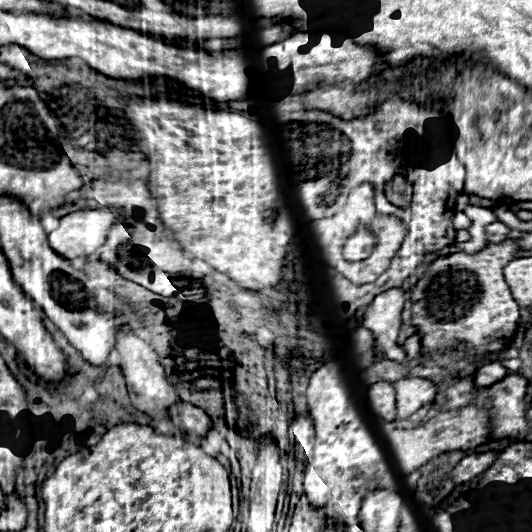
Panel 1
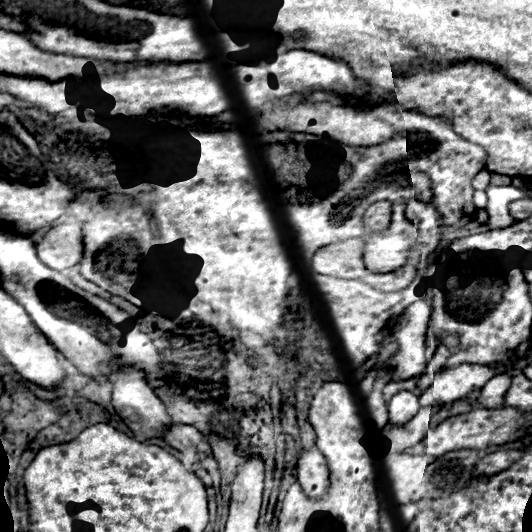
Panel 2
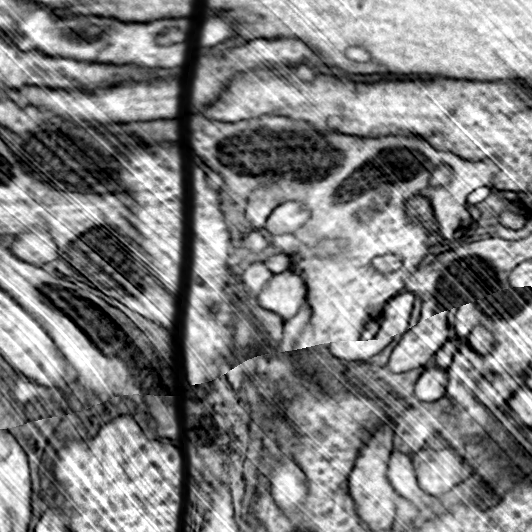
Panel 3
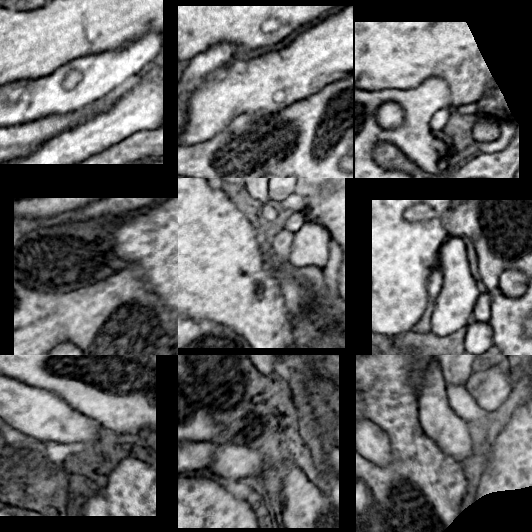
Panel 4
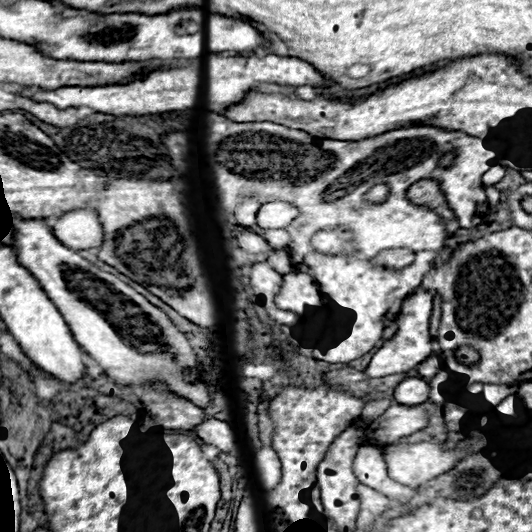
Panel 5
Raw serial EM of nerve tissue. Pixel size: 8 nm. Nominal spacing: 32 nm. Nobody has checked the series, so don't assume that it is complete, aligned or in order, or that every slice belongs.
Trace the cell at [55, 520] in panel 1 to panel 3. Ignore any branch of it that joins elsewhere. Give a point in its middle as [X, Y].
[138, 522]

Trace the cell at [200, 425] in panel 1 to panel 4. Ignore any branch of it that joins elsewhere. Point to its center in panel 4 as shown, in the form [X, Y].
[239, 463]

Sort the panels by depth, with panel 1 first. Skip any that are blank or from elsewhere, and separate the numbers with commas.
1, 2, 5, 3, 4

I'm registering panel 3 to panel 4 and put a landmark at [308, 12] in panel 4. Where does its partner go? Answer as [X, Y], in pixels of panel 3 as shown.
[401, 64]

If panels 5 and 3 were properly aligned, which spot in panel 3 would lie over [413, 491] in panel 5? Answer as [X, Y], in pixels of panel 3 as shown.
[439, 501]

